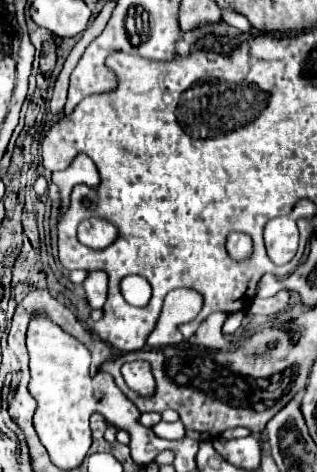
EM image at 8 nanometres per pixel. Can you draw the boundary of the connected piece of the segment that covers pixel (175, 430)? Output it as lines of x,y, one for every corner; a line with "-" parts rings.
160,421
158,425
152,427
152,431
162,437
162,439
182,439
186,435
184,431
184,425
180,421
174,421
174,423
166,423
166,421

